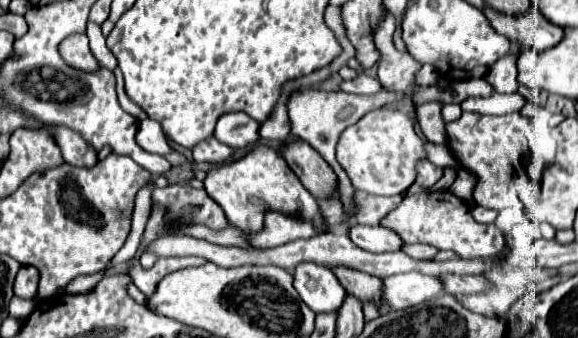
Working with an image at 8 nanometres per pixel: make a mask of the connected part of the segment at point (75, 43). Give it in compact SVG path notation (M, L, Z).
M72 34L60 44L60 56L64 58L66 64L70 64L76 70L82 72L96 72L98 60L92 56L88 48L88 38L86 34Z

